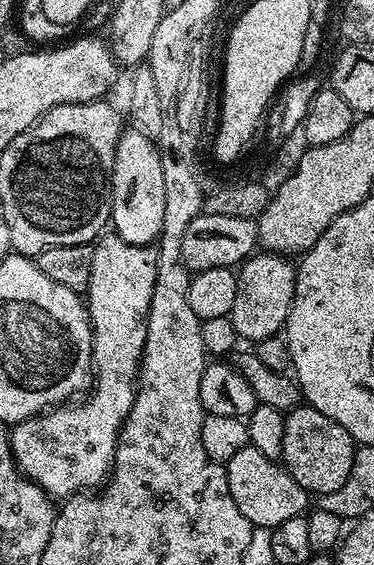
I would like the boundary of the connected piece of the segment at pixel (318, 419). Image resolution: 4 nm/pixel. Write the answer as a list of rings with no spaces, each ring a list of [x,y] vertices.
[[[301,404],[284,414],[282,452],[280,453],[282,465],[294,480],[298,480],[298,484],[302,484],[302,488],[308,491],[309,495],[321,496],[342,487],[350,474],[357,447],[358,443],[356,439],[350,436],[350,432],[346,432],[346,428],[342,428],[342,424],[330,420],[330,416],[318,412],[318,408]]]

